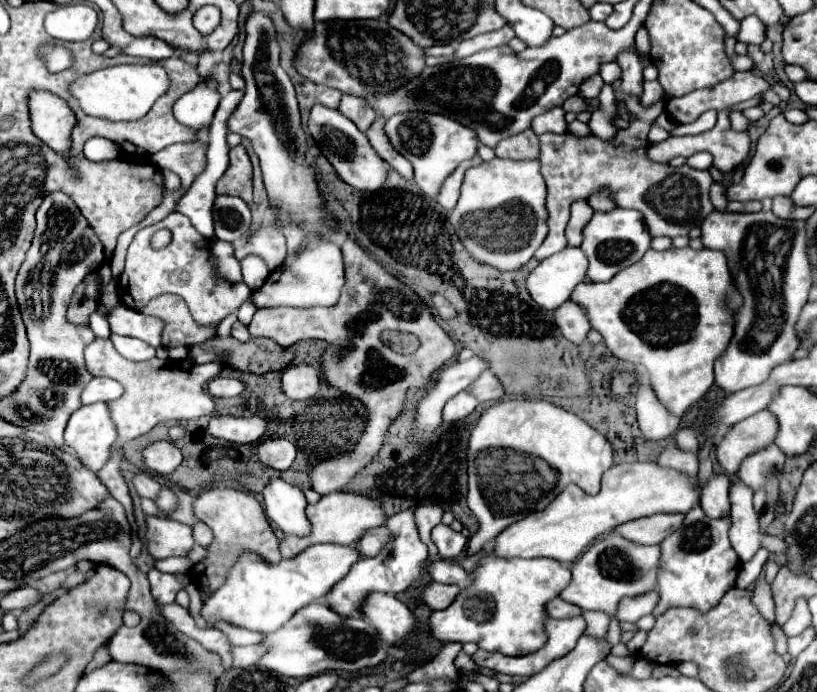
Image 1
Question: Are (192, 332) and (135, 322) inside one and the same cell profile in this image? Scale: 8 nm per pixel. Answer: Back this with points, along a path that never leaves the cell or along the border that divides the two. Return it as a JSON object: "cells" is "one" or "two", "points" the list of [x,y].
{"cells":"two","points":[[139,310],[139,312],[143,313],[144,315],[154,316],[160,318],[163,321],[161,345]]}

